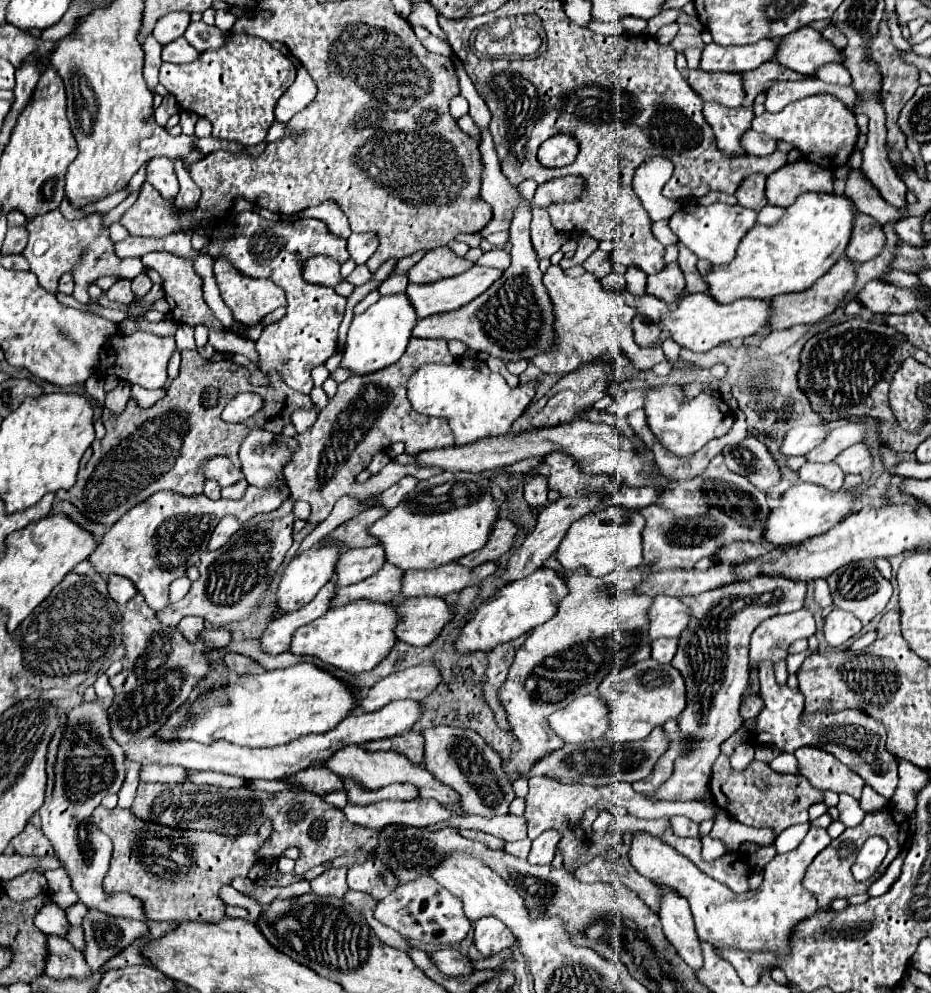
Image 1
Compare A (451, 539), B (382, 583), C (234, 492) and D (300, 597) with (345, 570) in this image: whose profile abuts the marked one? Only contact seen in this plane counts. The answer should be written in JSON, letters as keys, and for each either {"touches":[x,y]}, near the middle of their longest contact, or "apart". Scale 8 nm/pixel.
{"A":{"touches":[383,551]},"B":{"touches":[361,580]},"C":"apart","D":{"touches":[334,564]}}

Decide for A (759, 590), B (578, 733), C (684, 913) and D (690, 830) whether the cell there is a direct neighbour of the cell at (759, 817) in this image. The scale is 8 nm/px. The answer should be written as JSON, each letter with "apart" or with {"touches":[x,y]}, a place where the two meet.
{"A":{"touches":[711,773]},"B":"apart","C":"apart","D":"apart"}

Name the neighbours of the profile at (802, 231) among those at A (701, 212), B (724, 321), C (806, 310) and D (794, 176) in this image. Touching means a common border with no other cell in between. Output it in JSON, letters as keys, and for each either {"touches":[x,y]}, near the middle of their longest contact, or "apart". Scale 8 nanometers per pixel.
{"A":{"touches":[737,246]},"B":{"touches":[735,300]},"C":{"touches":[811,286]},"D":{"touches":[812,191]}}

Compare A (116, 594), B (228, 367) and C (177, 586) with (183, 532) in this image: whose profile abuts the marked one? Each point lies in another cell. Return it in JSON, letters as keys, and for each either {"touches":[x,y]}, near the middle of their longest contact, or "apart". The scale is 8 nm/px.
{"A":{"touches":[126,578]},"B":{"touches":[151,496]},"C":{"touches":[170,585]}}

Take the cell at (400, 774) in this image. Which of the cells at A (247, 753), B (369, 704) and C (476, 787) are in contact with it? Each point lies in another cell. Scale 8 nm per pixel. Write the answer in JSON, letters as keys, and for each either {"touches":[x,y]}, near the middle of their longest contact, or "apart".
{"A":{"touches":[340,749]},"B":"apart","C":{"touches":[448,786]}}

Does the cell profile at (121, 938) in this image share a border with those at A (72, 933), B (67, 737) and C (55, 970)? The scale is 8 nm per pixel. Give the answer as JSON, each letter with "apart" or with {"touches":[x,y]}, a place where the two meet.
{"A":{"touches":[83,937]},"B":{"touches":[117,916]},"C":{"touches":[86,961]}}

